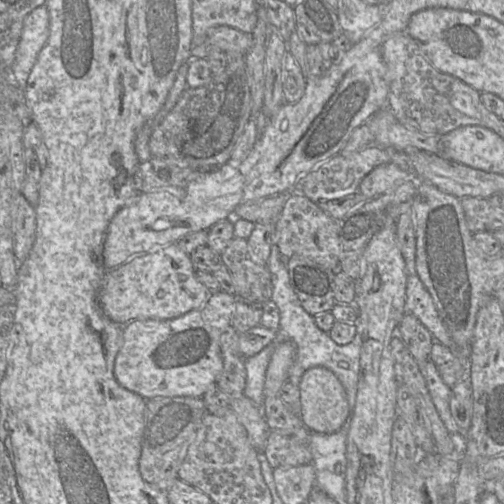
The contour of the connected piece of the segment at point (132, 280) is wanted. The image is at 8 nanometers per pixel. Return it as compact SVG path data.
M168 245L135 256L128 262L106 270L98 301L112 321L125 325L141 319L168 320L201 308L212 293L196 276L190 254Z

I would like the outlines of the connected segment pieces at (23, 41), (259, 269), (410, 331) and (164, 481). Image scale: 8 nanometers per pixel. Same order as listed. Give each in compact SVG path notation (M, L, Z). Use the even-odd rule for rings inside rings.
M46 5L33 9L24 18L15 59L10 70L11 76L18 83L18 87L23 90L38 54L48 40L49 29L50 18Z
M234 238L221 253L222 264L231 275L238 299L254 303L251 306L261 308L261 305L271 301L273 286L271 273L267 265L261 266L255 263L249 256L247 239Z
M405 314L399 324L399 333L418 362L429 359L435 338L413 314Z
M157 397L146 400L139 471L148 484L166 491L179 479L178 471L186 457L190 436L206 411L202 398L197 397Z

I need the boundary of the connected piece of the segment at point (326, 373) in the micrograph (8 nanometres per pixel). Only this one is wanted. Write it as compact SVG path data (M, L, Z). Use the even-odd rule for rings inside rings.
M312 367L306 370L298 389L299 417L311 432L331 434L344 425L349 413L347 395L343 385L332 371L325 367Z

